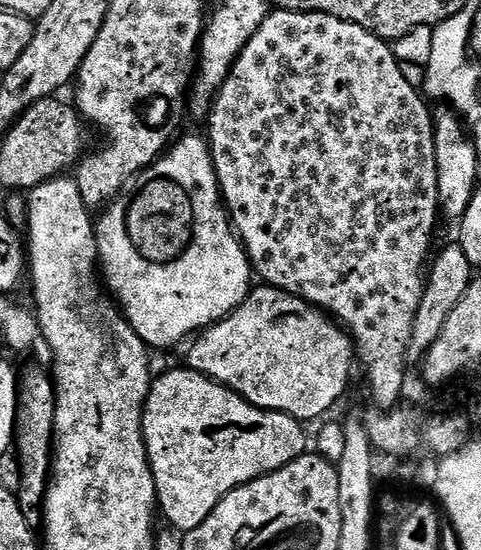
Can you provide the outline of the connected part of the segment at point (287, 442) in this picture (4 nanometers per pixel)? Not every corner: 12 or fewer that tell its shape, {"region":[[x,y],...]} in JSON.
{"region":[[190,369],[156,378],[143,436],[158,510],[197,529],[309,437]]}

